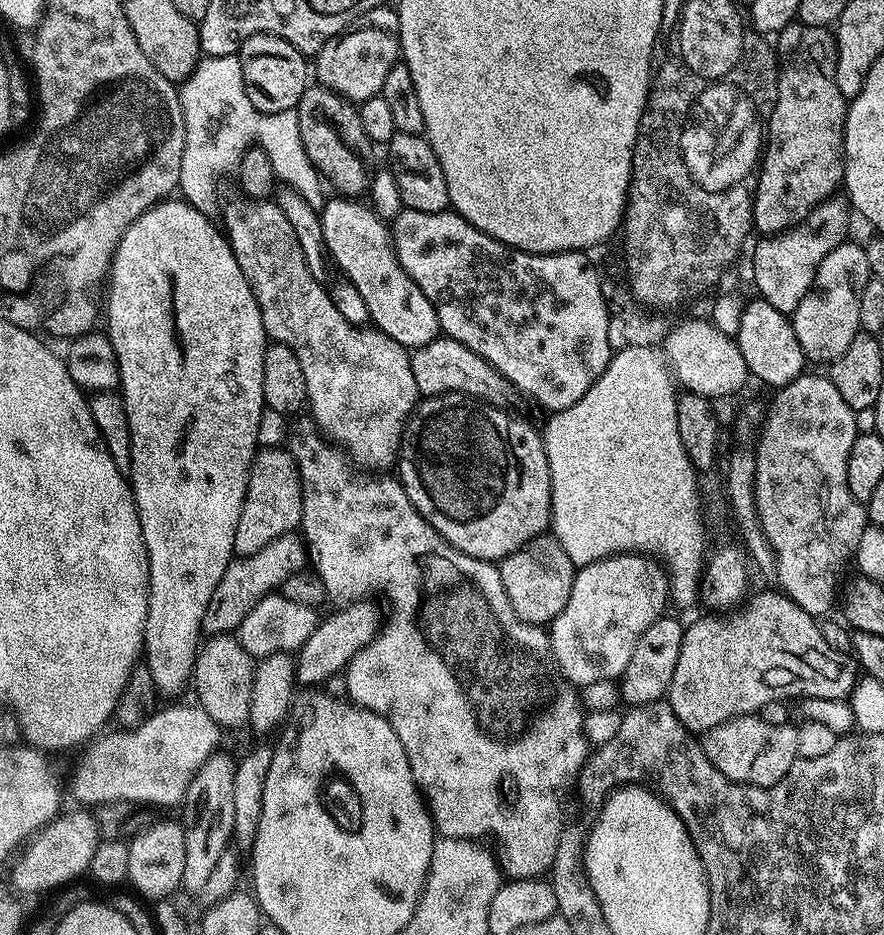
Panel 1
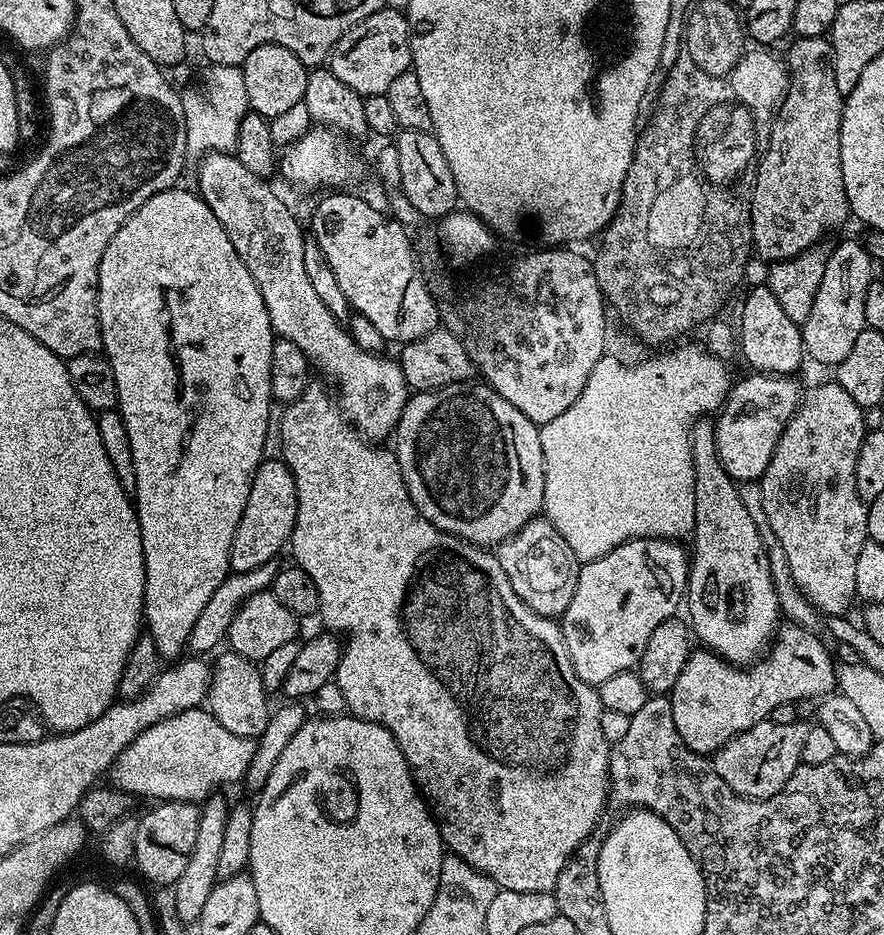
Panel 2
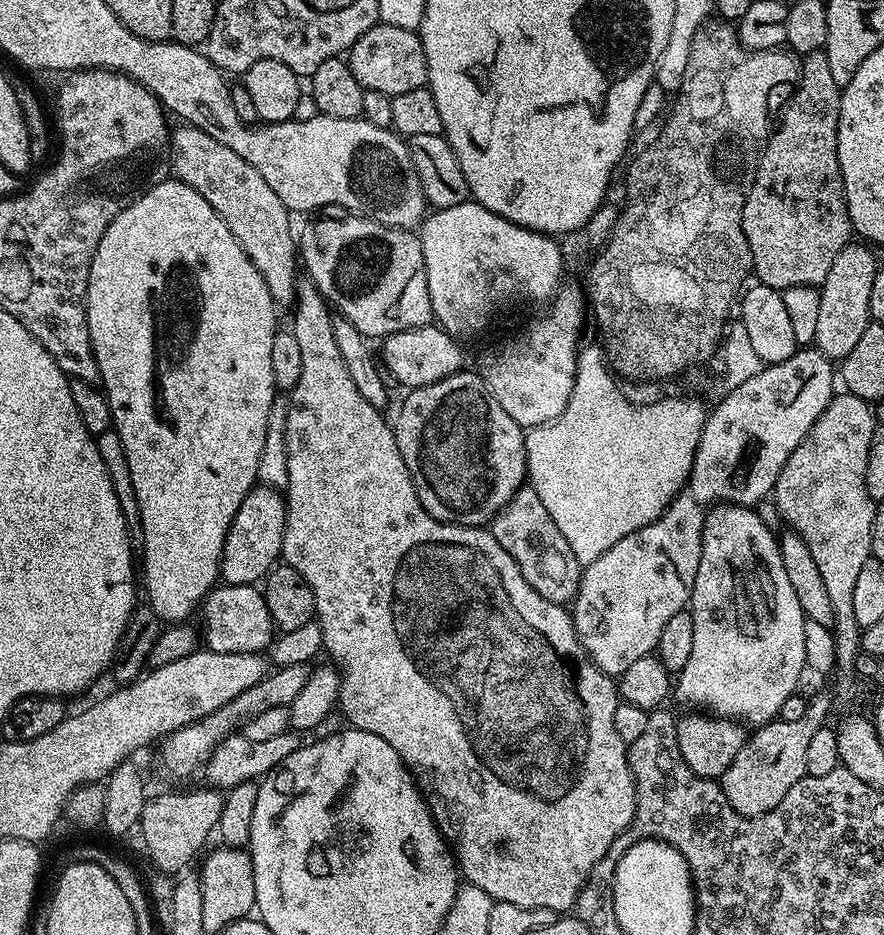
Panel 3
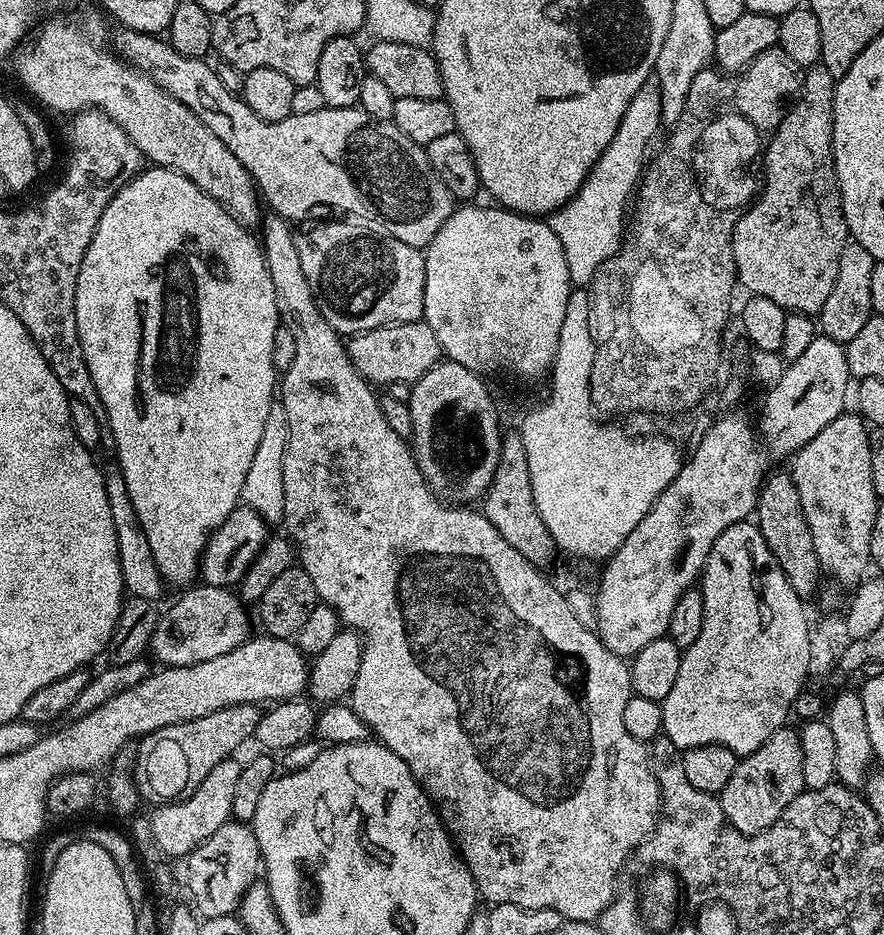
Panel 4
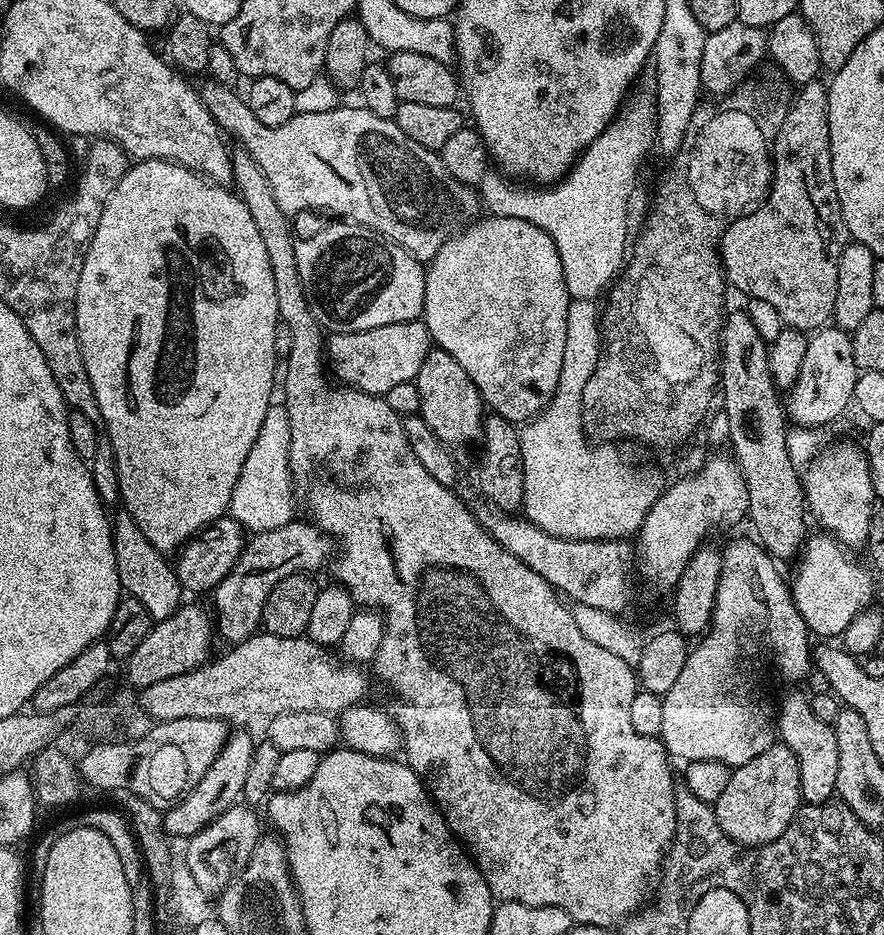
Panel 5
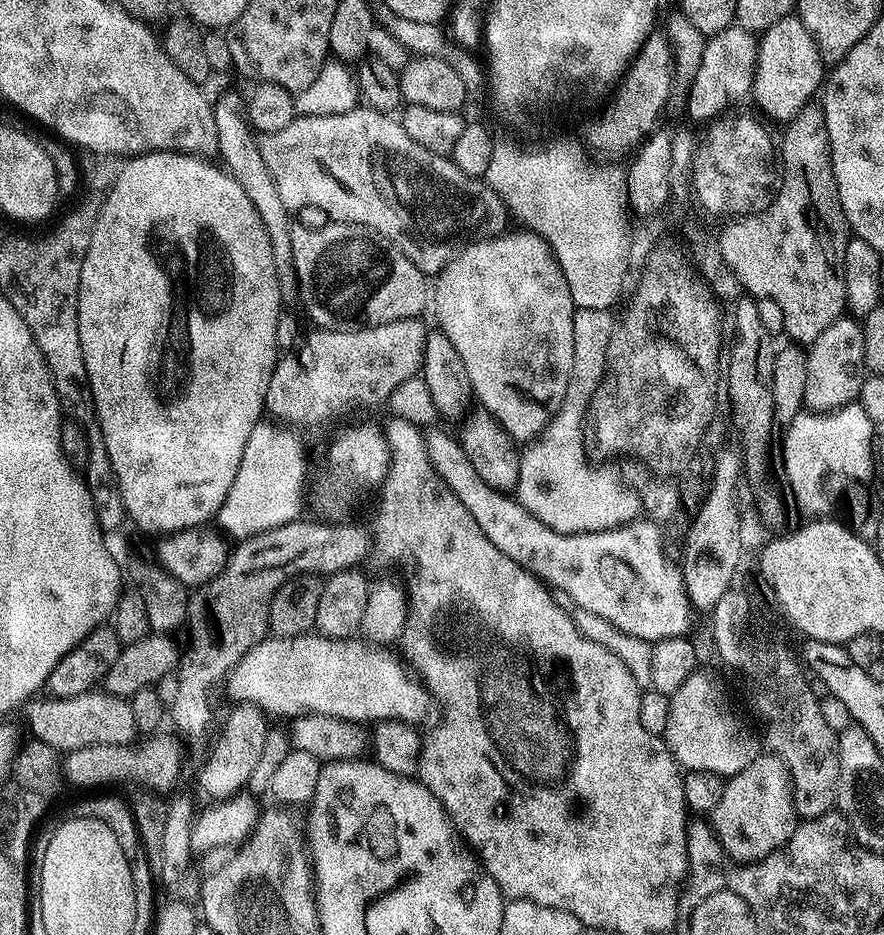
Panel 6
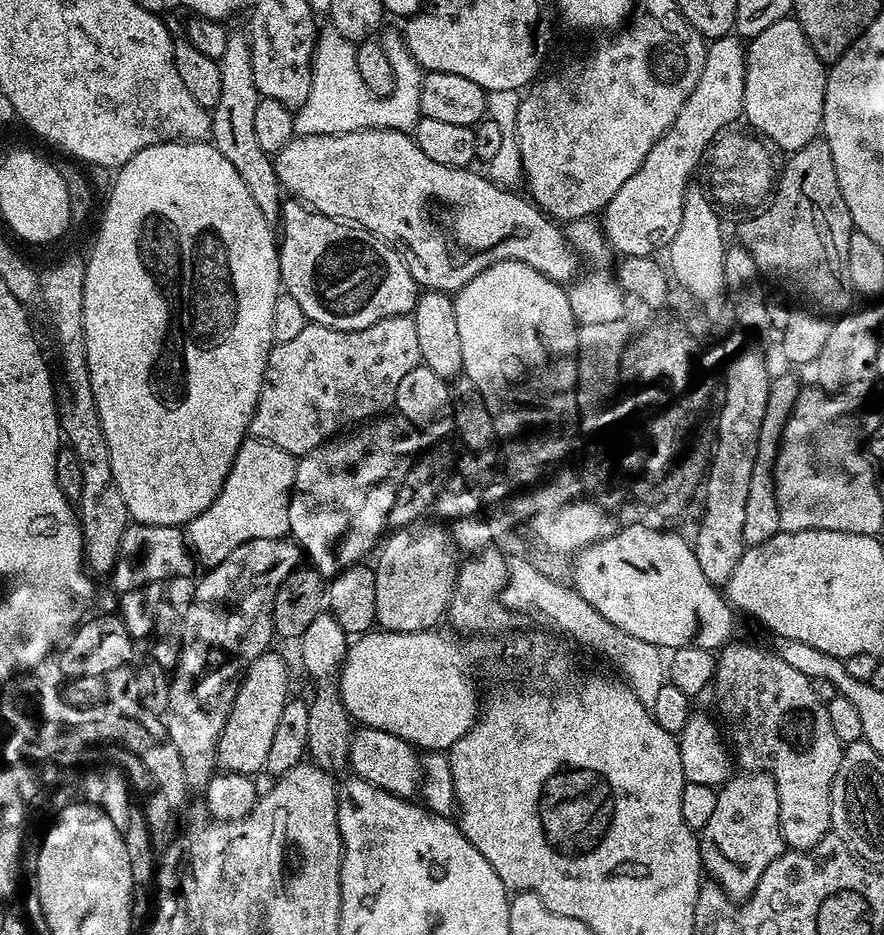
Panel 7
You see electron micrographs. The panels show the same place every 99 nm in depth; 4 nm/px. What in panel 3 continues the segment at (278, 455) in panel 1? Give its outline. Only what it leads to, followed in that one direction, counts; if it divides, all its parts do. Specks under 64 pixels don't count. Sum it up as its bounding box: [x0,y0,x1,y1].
[219,486,285,585]

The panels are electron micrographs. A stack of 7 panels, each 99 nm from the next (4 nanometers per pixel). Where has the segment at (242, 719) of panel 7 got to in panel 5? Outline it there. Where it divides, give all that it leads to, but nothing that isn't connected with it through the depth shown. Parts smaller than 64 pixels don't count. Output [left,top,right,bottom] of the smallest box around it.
[163,731,256,838]

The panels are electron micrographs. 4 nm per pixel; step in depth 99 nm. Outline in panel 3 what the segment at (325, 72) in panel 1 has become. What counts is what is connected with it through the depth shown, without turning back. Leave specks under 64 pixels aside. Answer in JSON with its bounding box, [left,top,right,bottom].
[346,24,428,96]

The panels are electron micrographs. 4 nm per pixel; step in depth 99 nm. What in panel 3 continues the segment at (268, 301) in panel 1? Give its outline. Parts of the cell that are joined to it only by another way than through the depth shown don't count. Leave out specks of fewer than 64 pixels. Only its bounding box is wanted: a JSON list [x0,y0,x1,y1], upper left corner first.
[170,126,298,306]

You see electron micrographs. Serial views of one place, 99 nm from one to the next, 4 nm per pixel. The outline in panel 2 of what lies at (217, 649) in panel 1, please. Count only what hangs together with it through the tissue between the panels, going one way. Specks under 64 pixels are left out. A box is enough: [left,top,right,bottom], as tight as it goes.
[207,651,272,739]

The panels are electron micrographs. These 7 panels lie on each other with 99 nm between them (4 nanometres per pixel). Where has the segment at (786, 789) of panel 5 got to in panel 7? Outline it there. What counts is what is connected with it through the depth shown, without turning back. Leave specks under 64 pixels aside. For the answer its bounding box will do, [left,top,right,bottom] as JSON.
[698,772,786,902]

